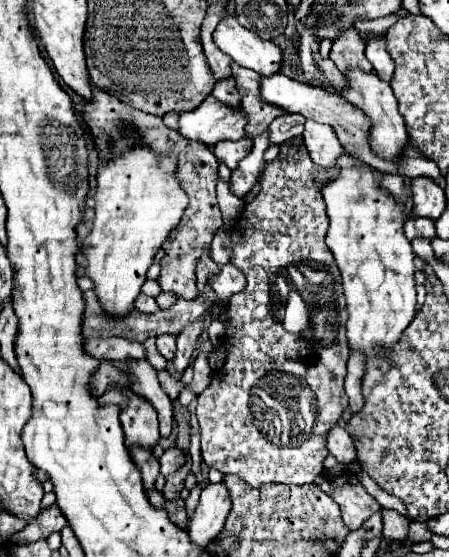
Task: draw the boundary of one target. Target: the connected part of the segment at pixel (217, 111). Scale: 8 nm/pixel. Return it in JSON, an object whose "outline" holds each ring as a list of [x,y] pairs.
{"outline":[[[208,95],[204,103],[180,115],[180,135],[190,141],[216,145],[218,141],[238,141],[244,137],[248,119],[242,109],[232,109]]]}

